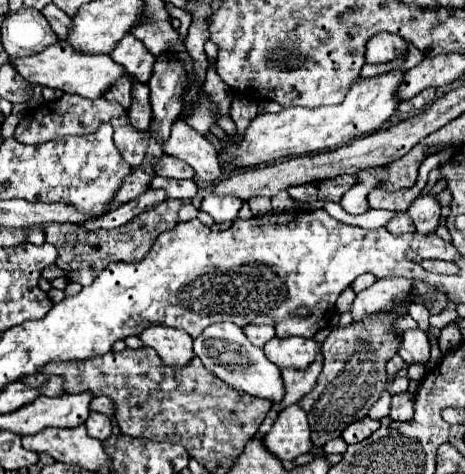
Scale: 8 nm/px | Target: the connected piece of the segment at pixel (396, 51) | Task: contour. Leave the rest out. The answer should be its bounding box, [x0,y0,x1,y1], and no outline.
[365,31,407,63]

